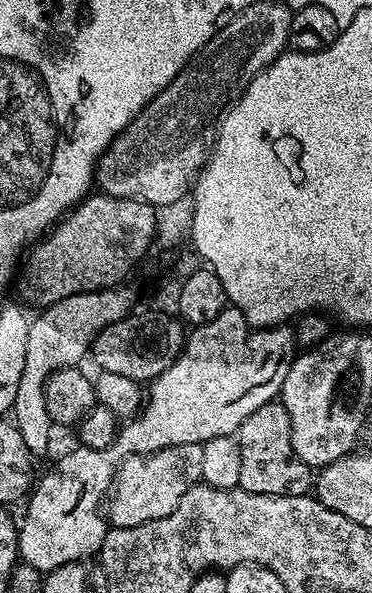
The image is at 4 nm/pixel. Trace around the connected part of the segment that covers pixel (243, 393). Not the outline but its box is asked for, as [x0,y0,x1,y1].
[18,306,296,574]

